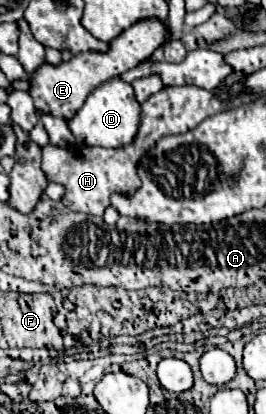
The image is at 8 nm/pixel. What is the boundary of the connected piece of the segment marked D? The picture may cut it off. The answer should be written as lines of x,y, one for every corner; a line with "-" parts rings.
112,78
100,84
84,102
84,106
76,112
76,116
68,122
72,134
76,136
76,144
86,146
102,146
102,148
120,148
128,146
132,138
136,138
136,130
140,126
140,104
136,102
134,90
130,84
120,78

